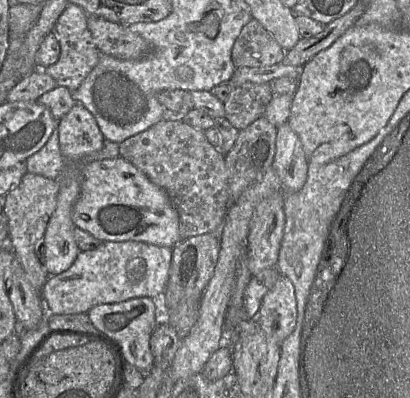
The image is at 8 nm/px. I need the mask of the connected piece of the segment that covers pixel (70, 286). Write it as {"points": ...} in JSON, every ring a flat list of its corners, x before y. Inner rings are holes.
{"points":[[104,241,99,247,81,251,66,271,49,276,40,291,48,314,87,313,100,304,119,303,132,298,164,295,172,264,172,248,138,241]]}

